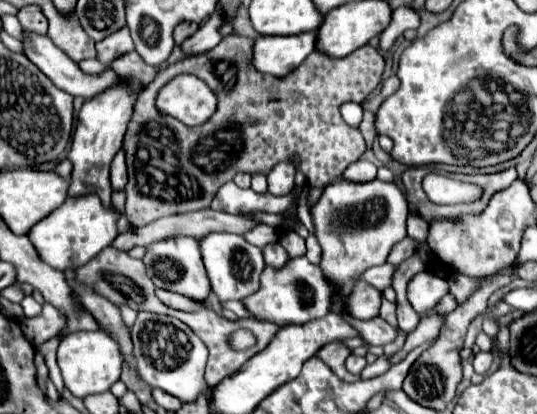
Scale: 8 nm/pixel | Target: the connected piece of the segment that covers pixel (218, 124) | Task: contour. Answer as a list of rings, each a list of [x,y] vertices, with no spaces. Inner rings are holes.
[[[229,34],[209,52],[185,56],[183,60],[159,70],[157,76],[145,86],[143,94],[135,104],[135,112],[123,142],[123,148],[127,150],[129,172],[129,182],[125,186],[125,216],[133,228],[141,228],[161,216],[209,208],[219,186],[233,180],[237,172],[269,174],[277,162],[287,162],[293,154],[299,156],[299,170],[305,174],[311,186],[325,186],[333,182],[349,164],[357,162],[363,156],[365,140],[357,128],[345,124],[339,108],[345,102],[363,102],[371,94],[371,90],[381,84],[381,74],[385,68],[383,56],[369,44],[361,46],[345,58],[329,58],[315,50],[291,74],[275,78],[269,74],[259,74],[253,68],[253,44],[255,40],[251,38]],[[183,72],[199,76],[203,82],[207,82],[207,86],[211,86],[211,90],[219,98],[217,114],[211,116],[211,120],[207,120],[203,126],[183,126],[179,120],[167,118],[155,108],[159,88]]]

